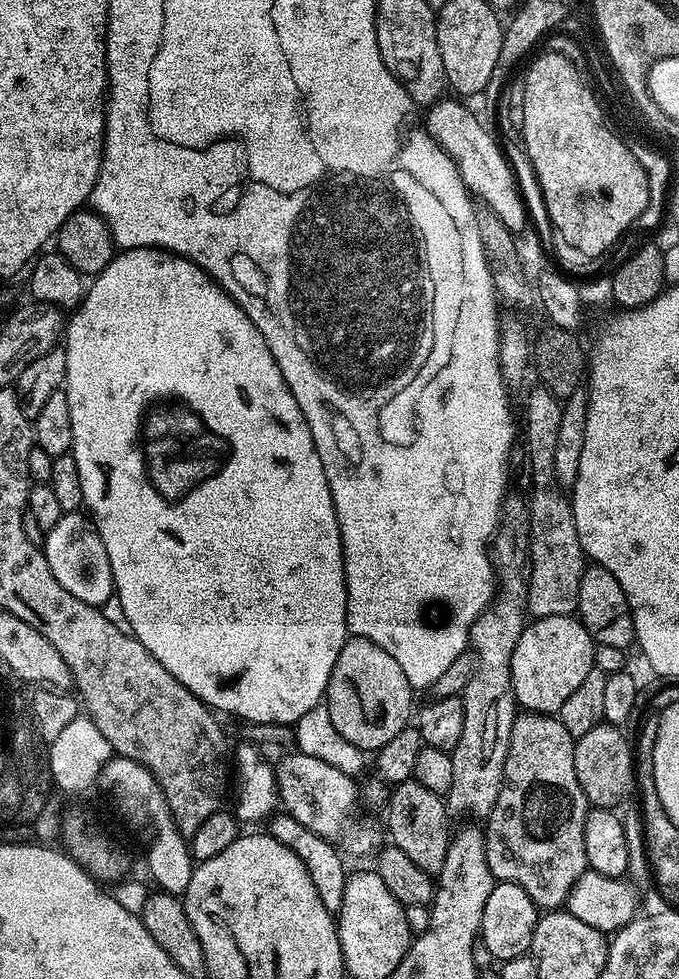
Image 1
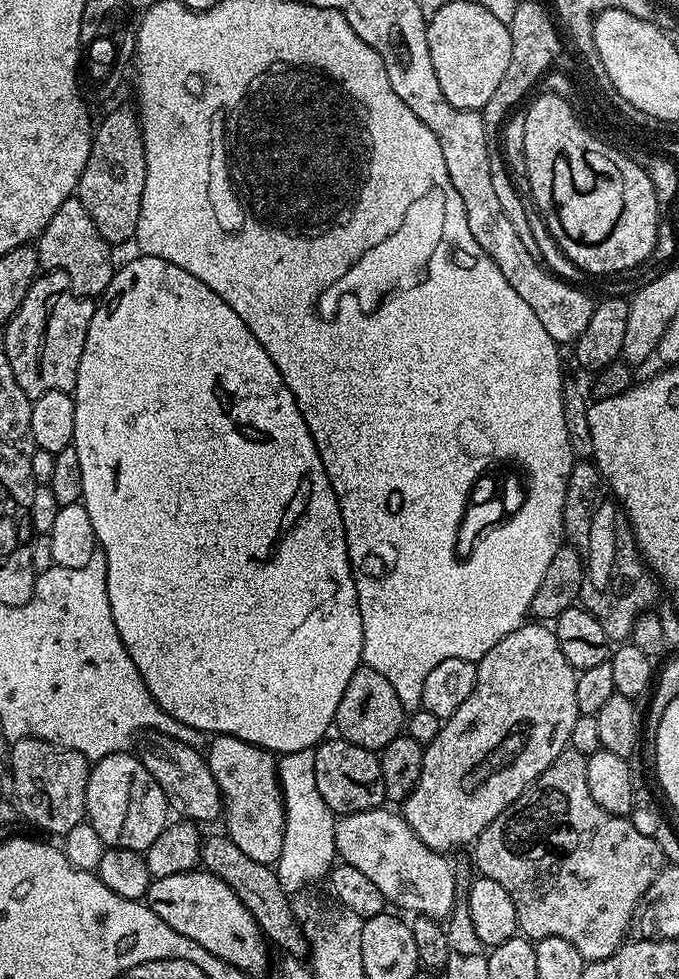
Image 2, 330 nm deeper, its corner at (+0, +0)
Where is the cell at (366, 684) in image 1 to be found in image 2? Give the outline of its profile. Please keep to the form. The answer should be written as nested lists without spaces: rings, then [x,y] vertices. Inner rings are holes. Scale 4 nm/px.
[[[367,666],[357,668],[356,673],[346,682],[346,694],[342,694],[342,702],[338,702],[334,728],[339,739],[354,742],[354,746],[382,750],[394,738],[401,735],[406,728],[406,709],[398,702],[398,694],[394,694],[394,686],[378,674],[378,670]]]

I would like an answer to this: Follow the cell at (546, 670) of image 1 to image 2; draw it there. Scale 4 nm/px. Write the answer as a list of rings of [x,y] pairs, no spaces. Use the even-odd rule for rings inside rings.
[[[544,622],[521,624],[478,661],[476,685],[470,698],[441,723],[439,734],[426,745],[418,782],[402,801],[404,821],[426,846],[448,854],[451,848],[471,845],[510,802],[518,799],[564,753],[569,747],[570,730],[574,730],[574,722],[581,716],[574,699],[577,675],[576,669],[566,662],[555,631]]]

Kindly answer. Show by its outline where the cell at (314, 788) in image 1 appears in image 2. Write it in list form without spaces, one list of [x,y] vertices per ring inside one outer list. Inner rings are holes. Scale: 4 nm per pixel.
[[[388,806],[339,817],[336,850],[343,863],[362,871],[378,886],[389,905],[397,904],[416,916],[447,918],[452,905],[457,903],[456,876],[449,857],[426,846],[426,842],[410,830],[403,815],[399,811],[391,812]]]

